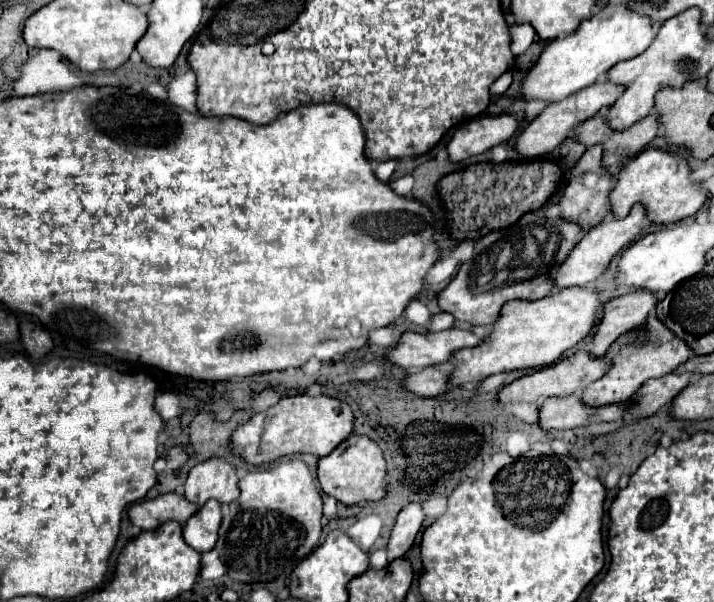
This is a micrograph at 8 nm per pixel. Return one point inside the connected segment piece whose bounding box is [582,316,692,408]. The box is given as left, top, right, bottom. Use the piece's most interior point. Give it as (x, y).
(650, 351)

